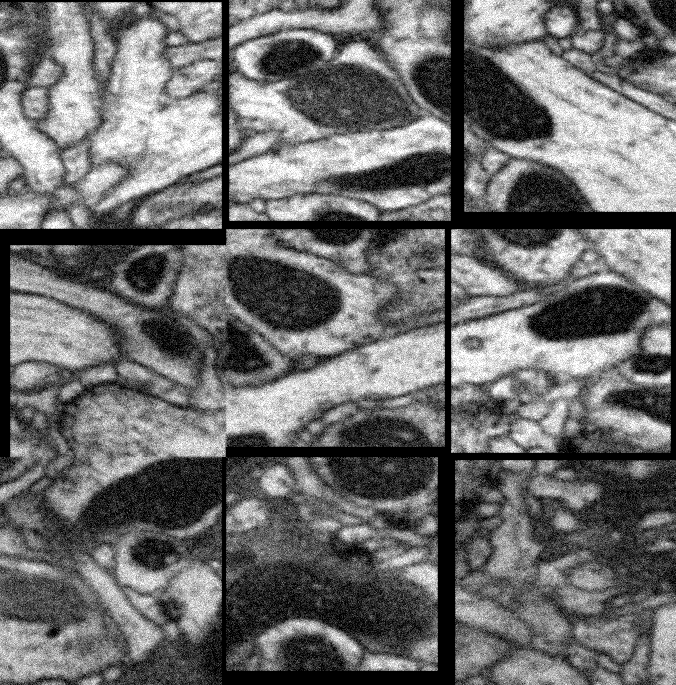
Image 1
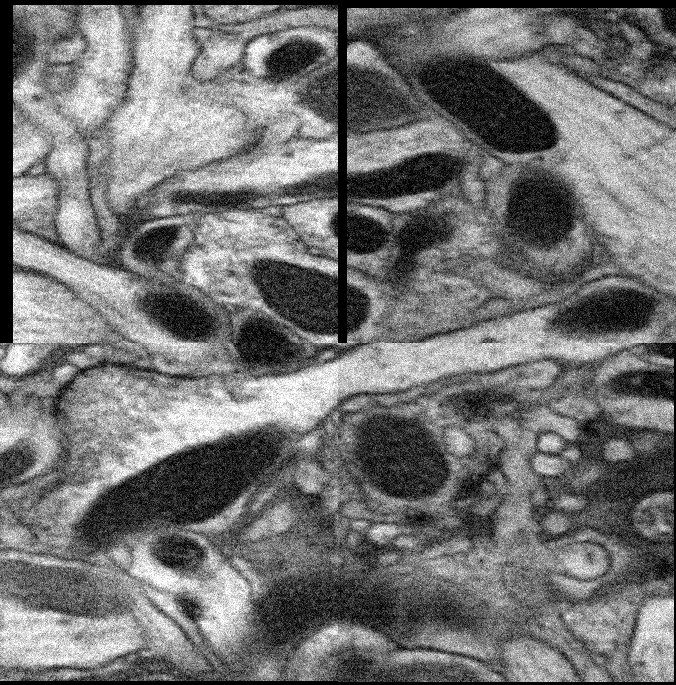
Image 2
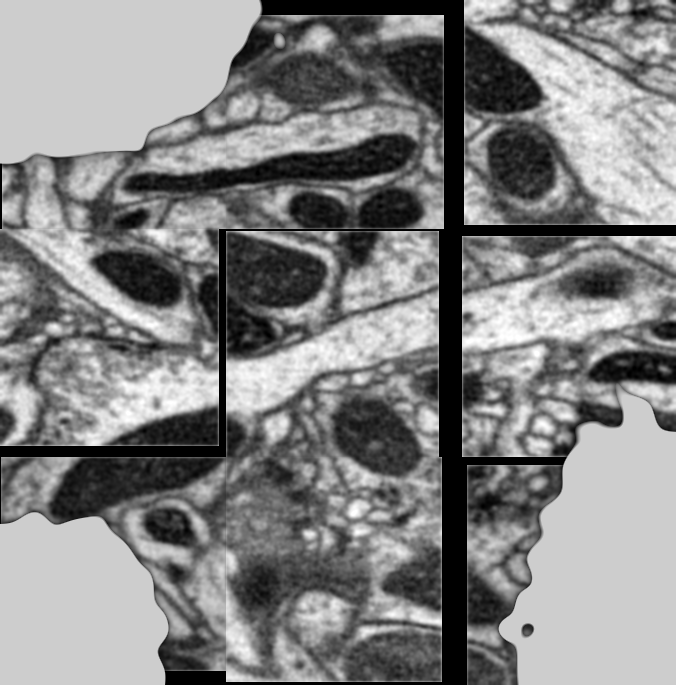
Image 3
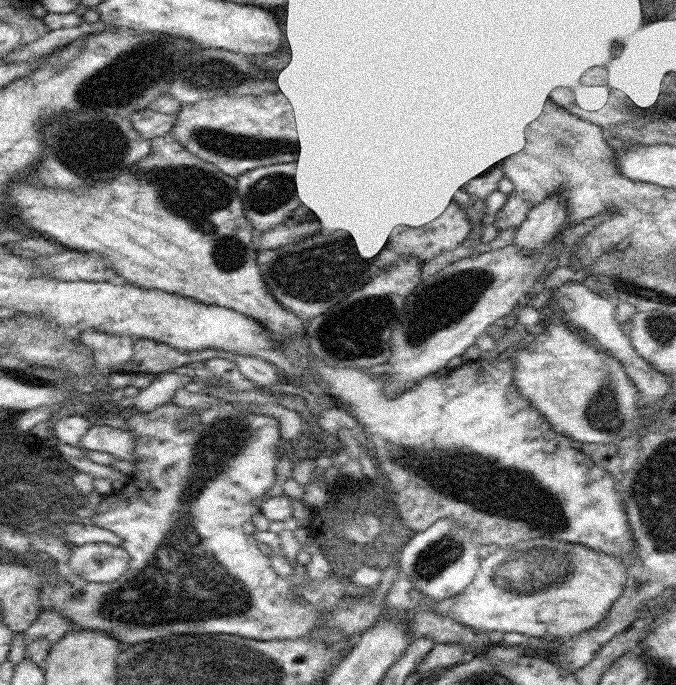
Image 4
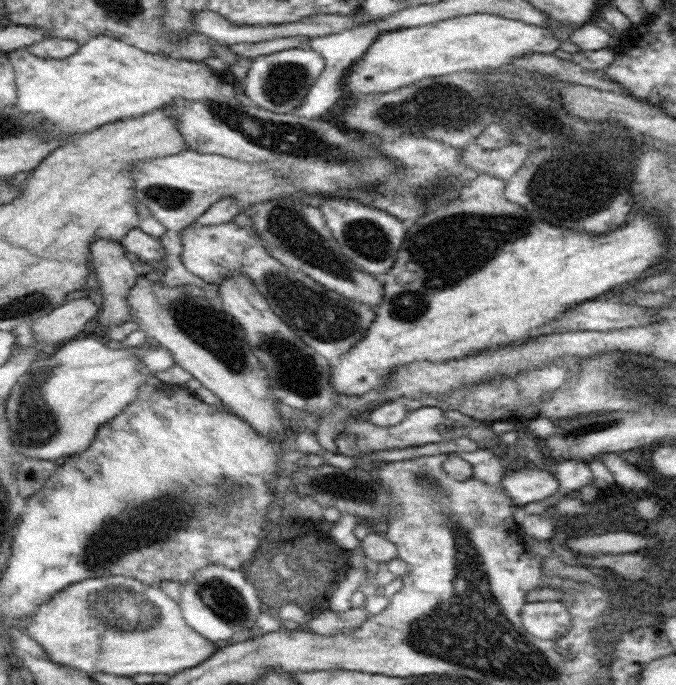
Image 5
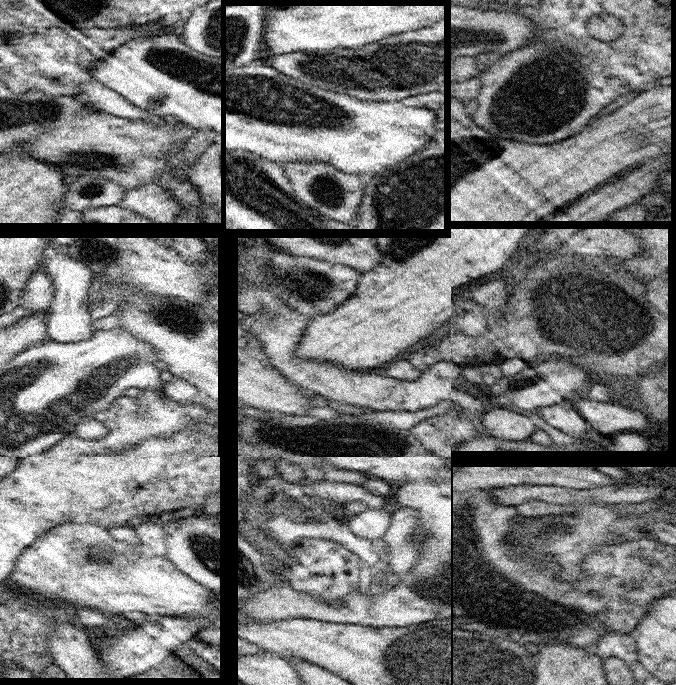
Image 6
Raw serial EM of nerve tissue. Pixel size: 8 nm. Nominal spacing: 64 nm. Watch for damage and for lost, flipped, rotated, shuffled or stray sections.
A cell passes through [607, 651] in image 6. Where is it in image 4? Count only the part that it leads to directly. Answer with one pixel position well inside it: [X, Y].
[50, 625]

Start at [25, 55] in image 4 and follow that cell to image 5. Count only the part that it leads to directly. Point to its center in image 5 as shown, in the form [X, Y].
[548, 64]

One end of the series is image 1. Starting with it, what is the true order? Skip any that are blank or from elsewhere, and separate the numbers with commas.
1, 2, 3, 4, 5, 6

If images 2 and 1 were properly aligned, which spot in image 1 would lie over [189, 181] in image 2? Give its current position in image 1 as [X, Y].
[167, 193]

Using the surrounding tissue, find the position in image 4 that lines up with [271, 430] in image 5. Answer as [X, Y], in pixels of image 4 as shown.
[384, 400]

